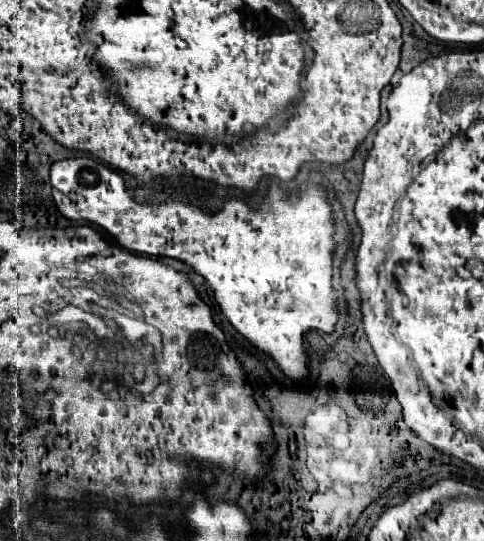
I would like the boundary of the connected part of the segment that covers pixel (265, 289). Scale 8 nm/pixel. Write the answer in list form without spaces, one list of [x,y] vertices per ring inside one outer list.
[[[74,157],[56,161],[50,167],[52,197],[58,211],[66,219],[86,219],[104,227],[124,249],[144,255],[164,255],[188,263],[200,273],[216,293],[216,301],[228,321],[258,349],[274,357],[278,367],[294,381],[302,383],[308,375],[306,355],[302,347],[302,335],[310,329],[330,333],[338,319],[336,315],[336,293],[332,289],[332,209],[324,199],[320,187],[306,187],[298,201],[286,201],[276,183],[270,183],[270,193],[262,211],[252,211],[240,199],[228,199],[218,213],[206,213],[204,209],[186,203],[178,195],[168,197],[164,203],[142,205],[132,193],[128,193],[120,173],[112,171],[94,157]]]

